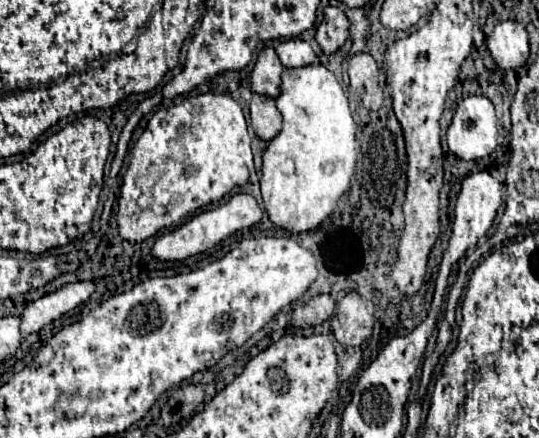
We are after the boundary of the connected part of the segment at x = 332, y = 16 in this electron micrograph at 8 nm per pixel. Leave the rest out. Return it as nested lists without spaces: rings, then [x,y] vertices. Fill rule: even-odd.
[[[324,8],[324,20],[316,28],[316,42],[324,54],[336,52],[348,38],[348,18],[340,8]]]

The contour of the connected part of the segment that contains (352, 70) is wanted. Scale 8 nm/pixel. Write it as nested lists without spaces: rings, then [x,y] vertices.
[[[370,54],[352,56],[348,66],[348,76],[350,76],[350,88],[354,88],[354,92],[360,94],[362,104],[368,110],[380,110],[384,92],[378,84],[376,60]]]

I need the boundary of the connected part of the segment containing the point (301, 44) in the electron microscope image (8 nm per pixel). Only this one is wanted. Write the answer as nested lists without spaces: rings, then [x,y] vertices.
[[[290,38],[280,42],[276,46],[276,52],[280,56],[280,62],[286,68],[300,68],[300,66],[310,66],[318,62],[312,46],[300,38]]]

